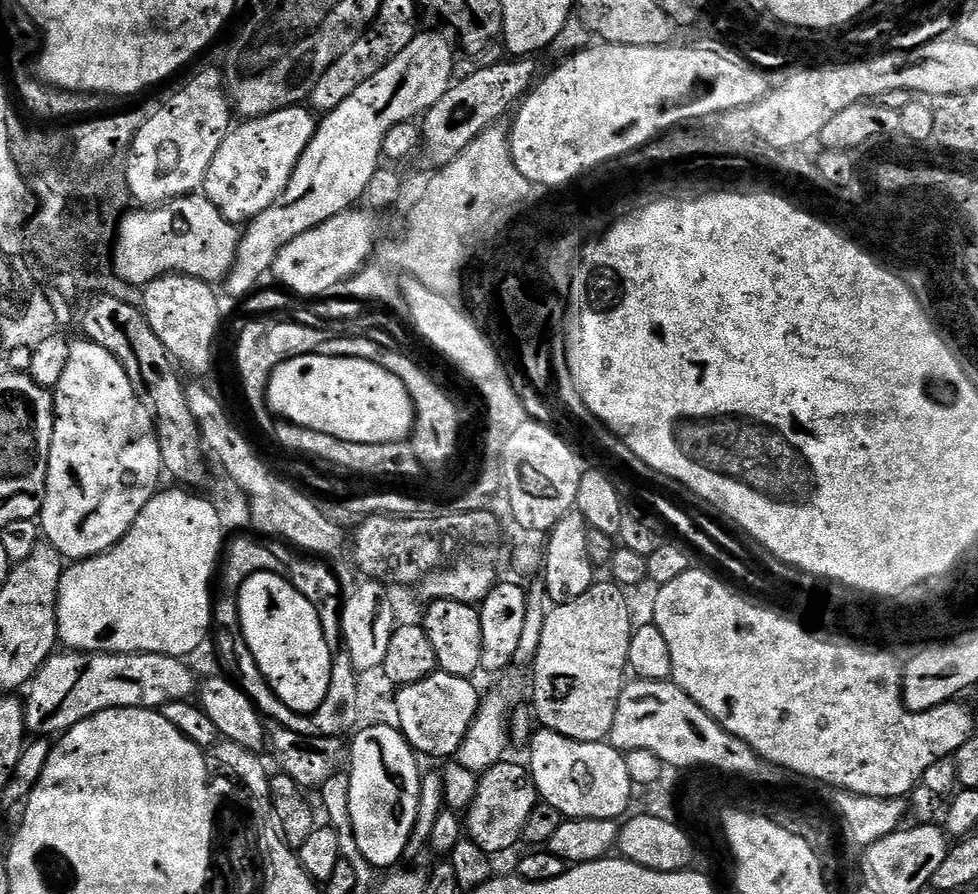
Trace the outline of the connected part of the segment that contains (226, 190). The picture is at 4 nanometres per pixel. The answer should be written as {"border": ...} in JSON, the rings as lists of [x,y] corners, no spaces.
{"border":[[[304,106],[283,108],[237,123],[218,146],[210,170],[206,170],[203,195],[230,223],[240,226],[253,220],[279,201],[294,174],[294,166],[298,166],[298,158],[314,138],[317,123],[317,117]]]}

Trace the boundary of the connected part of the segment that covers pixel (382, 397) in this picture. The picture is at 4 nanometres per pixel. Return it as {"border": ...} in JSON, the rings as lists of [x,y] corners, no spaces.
{"border":[[[291,356],[272,369],[266,408],[281,421],[355,444],[399,444],[413,435],[416,408],[410,394],[388,368],[349,356]]]}

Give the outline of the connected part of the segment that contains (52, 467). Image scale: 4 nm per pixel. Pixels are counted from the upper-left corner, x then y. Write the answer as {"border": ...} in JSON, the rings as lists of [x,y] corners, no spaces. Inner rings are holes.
{"border":[[[80,338],[77,344],[73,343],[68,350],[66,370],[62,370],[62,378],[56,383],[54,389],[54,403],[56,406],[56,421],[54,422],[54,438],[50,442],[50,458],[48,459],[48,473],[46,474],[46,490],[44,491],[44,505],[40,507],[38,523],[47,543],[53,544],[60,551],[60,555],[68,562],[89,560],[92,556],[101,556],[109,552],[115,544],[130,530],[130,526],[142,514],[146,502],[150,502],[161,487],[162,465],[160,463],[160,443],[156,437],[156,430],[152,426],[152,416],[146,410],[146,406],[134,394],[134,386],[130,386],[130,378],[126,370],[122,370],[122,362],[110,354],[102,346],[98,346],[93,340]]]}

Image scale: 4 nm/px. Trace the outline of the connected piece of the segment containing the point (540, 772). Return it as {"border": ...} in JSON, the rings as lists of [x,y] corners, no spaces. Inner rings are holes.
{"border":[[[540,730],[533,735],[530,741],[532,748],[532,764],[530,771],[532,781],[536,783],[539,799],[545,804],[554,806],[565,818],[581,820],[582,818],[598,818],[599,820],[619,821],[625,815],[628,803],[632,800],[634,785],[630,778],[630,770],[626,770],[625,753],[612,747],[607,742],[587,744],[566,738],[557,732]]]}

